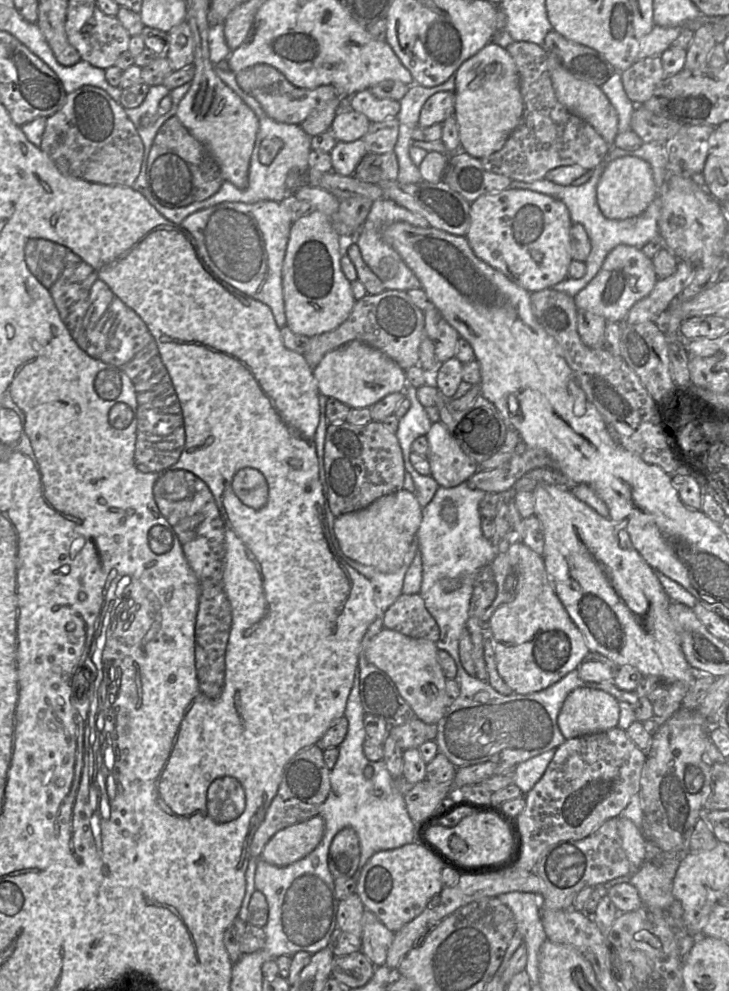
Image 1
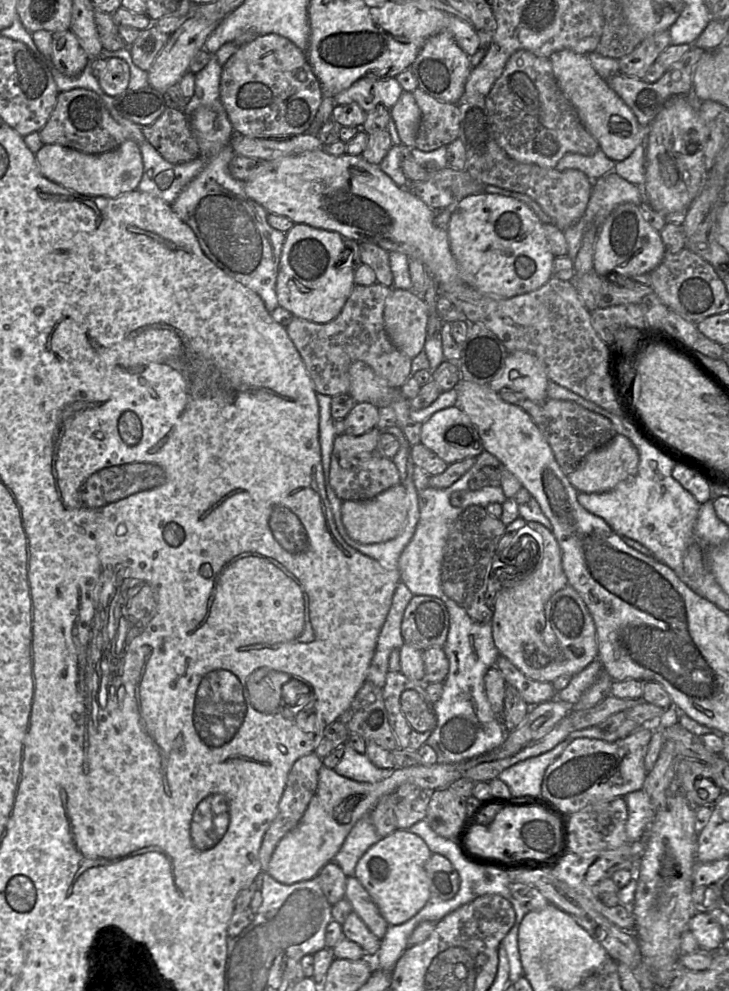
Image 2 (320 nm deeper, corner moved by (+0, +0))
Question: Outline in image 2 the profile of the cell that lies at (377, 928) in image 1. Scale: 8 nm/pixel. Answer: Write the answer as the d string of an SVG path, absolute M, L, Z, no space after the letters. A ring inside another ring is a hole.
M355 876L347 878L345 898L351 903L353 911L368 929L380 940L386 934L389 924L383 918L378 906Z

